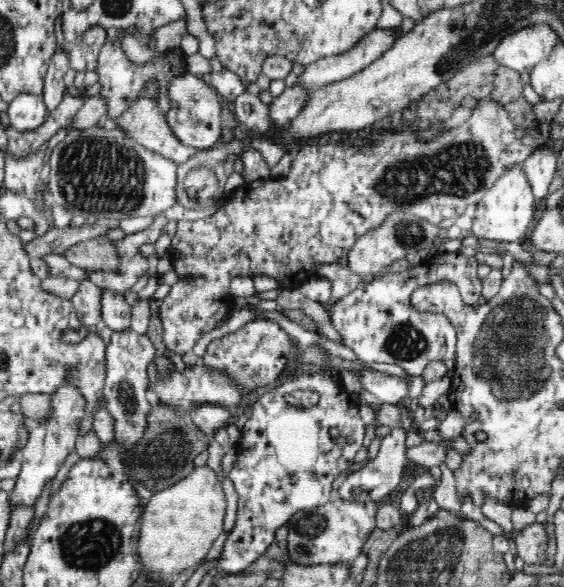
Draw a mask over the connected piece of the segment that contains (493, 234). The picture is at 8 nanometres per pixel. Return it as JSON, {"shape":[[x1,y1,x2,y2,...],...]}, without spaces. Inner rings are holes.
{"shape":[[515,164,505,170,494,186,485,193,485,196,476,205,474,219,472,220,472,234,477,239,490,241,505,241,506,243,519,241,523,234,529,232,533,224,533,192,531,184,523,171,522,164]]}

